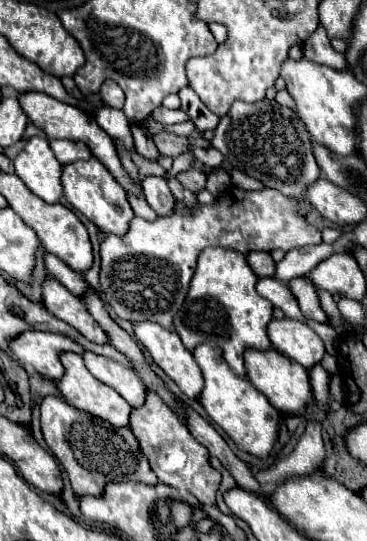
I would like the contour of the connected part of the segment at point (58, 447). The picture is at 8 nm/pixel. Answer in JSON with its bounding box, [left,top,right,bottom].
[41,397,157,495]

